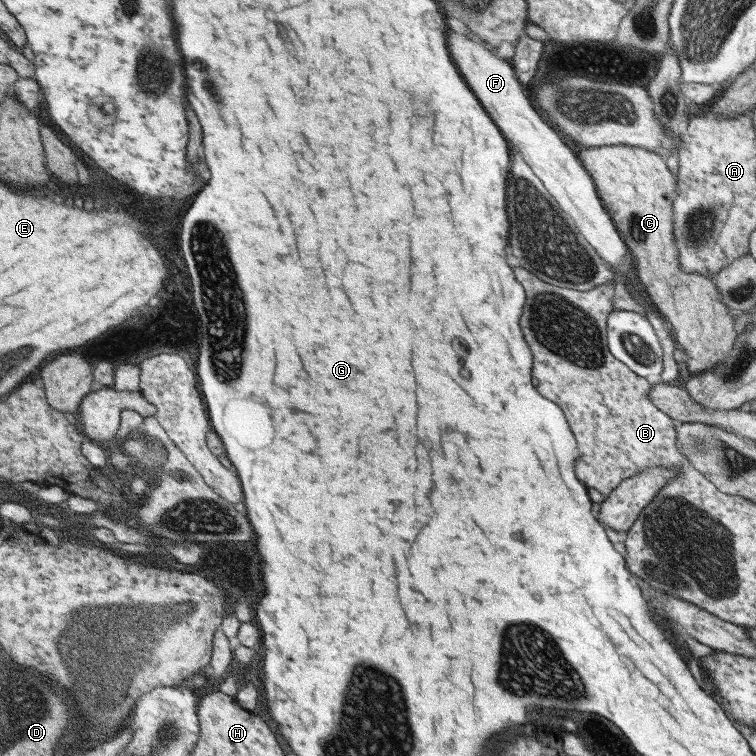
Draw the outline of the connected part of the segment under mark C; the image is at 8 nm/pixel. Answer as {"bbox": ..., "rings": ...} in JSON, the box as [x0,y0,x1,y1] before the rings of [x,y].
{"bbox":[581,144,735,375],"rings":[[[611,144],[583,150],[581,160],[585,160],[584,168],[595,182],[596,192],[604,208],[609,208],[609,216],[613,216],[613,224],[617,224],[617,232],[628,247],[634,272],[645,290],[646,300],[651,308],[657,308],[660,316],[667,320],[665,327],[668,327],[670,336],[673,336],[672,340],[682,346],[689,358],[689,373],[695,375],[715,368],[735,345],[733,318],[727,314],[727,305],[721,300],[719,289],[711,278],[699,273],[685,273],[680,267],[679,249],[676,242],[673,242],[674,234],[671,234],[671,200],[676,198],[675,178],[665,168],[665,162],[661,160],[661,156],[645,148]]]}

